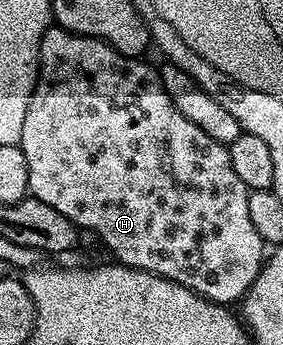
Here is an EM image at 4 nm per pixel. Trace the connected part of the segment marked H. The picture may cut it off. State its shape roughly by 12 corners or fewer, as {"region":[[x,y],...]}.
{"region":[[48,27],[29,191],[214,303],[265,262],[247,186],[158,70]]}

